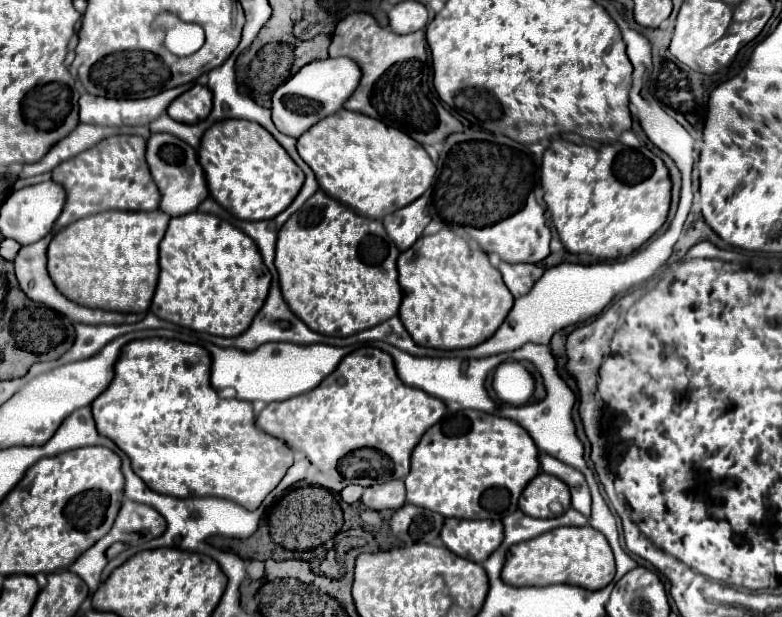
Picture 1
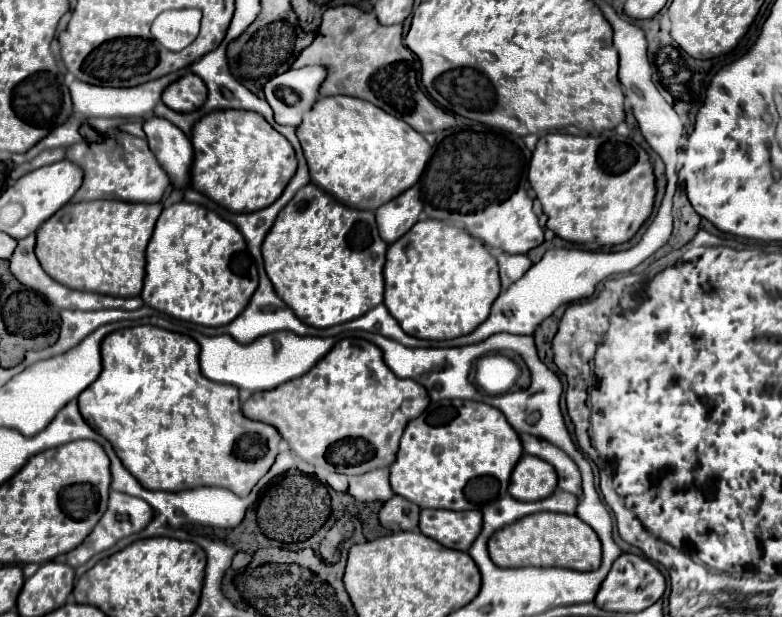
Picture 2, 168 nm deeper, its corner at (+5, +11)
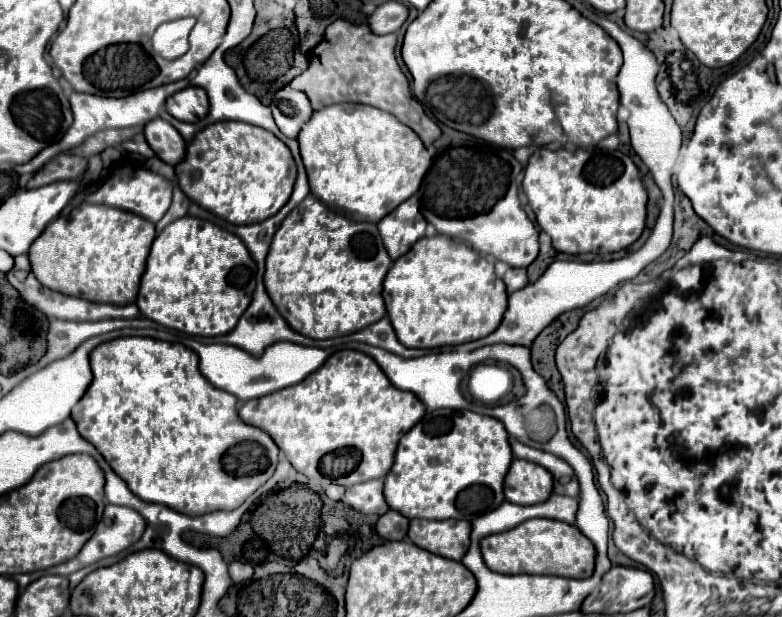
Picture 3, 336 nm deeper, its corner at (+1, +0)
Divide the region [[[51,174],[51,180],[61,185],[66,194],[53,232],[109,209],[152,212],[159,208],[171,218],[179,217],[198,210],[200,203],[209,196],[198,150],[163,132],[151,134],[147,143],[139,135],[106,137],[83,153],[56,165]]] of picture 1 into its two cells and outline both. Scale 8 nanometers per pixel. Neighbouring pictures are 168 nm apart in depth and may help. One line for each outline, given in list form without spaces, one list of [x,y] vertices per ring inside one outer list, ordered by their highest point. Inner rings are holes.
[[[163,132],[151,134],[146,143],[146,161],[153,182],[155,182],[160,194],[159,210],[164,211],[171,218],[198,210],[200,203],[205,201],[206,197],[209,196],[205,172],[203,172],[203,167],[201,167],[198,160],[198,150],[190,147],[182,139]]]
[[[113,135],[99,140],[90,149],[56,165],[51,174],[51,180],[61,185],[66,194],[63,210],[52,227],[53,232],[109,209],[152,212],[159,208],[160,194],[146,161],[146,142],[139,135]]]

